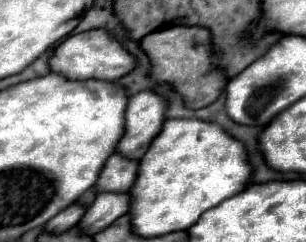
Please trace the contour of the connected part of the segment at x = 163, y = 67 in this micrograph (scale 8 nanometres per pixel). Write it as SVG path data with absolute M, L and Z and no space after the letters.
M167 26L141 38L139 46L149 56L151 78L181 94L185 108L199 110L217 100L225 86L225 76L209 60L209 30L199 26Z

